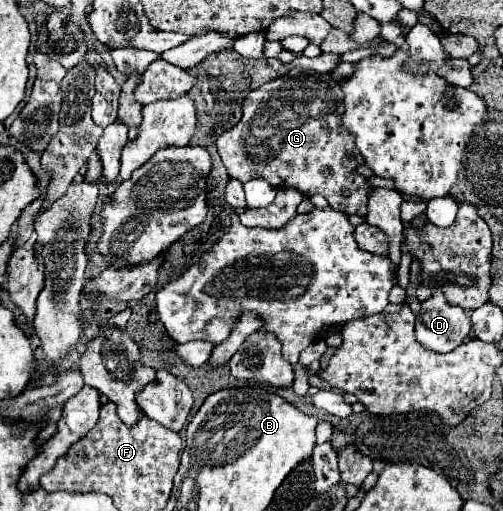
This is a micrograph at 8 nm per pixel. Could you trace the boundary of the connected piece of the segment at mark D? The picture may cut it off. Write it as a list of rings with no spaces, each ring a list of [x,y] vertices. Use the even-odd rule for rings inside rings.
[[[442,293],[432,295],[422,303],[422,311],[416,315],[416,341],[436,353],[448,353],[456,349],[470,333],[470,319],[464,309],[450,305]]]

